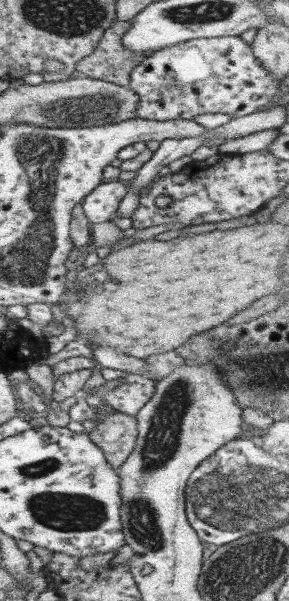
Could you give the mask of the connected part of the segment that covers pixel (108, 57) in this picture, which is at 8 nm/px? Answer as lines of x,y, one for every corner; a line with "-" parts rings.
132,20
114,22
109,29
105,30
95,51
77,62
76,70
85,73
87,78
113,82
123,87
129,87
131,70
138,63
141,63
142,60
141,56
134,54
129,48
126,48
122,40
131,26

